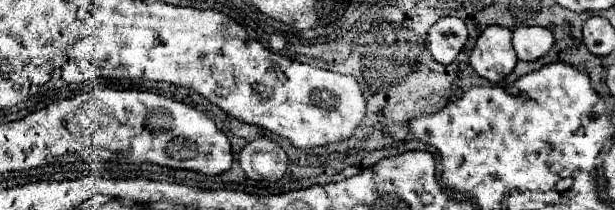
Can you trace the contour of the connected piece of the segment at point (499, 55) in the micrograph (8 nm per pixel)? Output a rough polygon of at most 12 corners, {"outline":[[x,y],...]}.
{"outline":[[488,25],[470,53],[474,71],[492,83],[518,59],[512,31]]}

